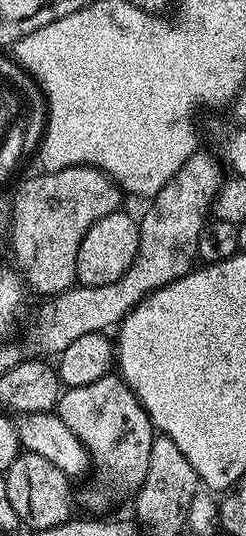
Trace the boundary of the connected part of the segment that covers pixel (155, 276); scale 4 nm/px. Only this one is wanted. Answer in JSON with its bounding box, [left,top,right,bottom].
[24,153,225,357]

